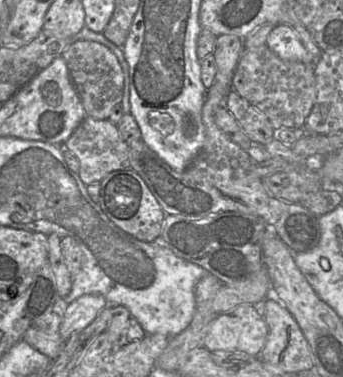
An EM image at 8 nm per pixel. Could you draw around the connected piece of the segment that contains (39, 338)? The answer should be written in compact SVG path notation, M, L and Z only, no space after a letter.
M54 311L48 316L42 316L28 328L22 339L55 360L65 343L60 335L62 319L62 316Z

